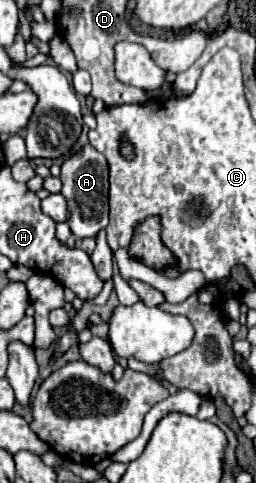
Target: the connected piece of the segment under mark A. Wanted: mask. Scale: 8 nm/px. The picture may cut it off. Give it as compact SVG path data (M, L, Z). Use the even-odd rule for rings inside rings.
M91 144L83 146L81 152L69 156L67 160L63 160L61 164L61 182L63 182L63 190L61 194L67 198L69 202L69 226L71 232L77 238L87 238L87 236L97 236L97 232L101 228L107 226L109 222L109 206L107 206L107 196L109 196L109 168L107 168L107 158L95 150Z

